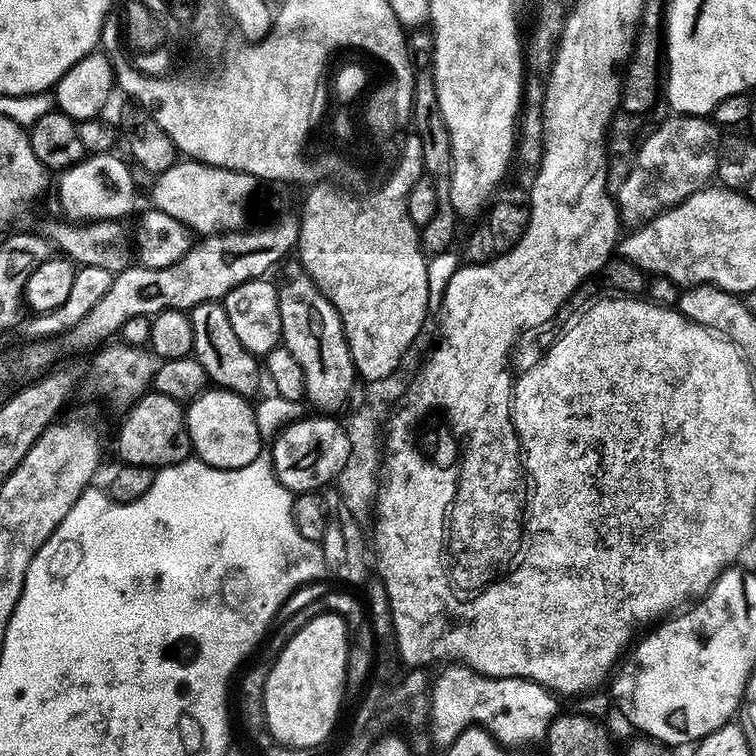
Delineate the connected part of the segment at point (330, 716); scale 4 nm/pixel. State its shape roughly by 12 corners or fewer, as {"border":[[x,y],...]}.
{"border":[[316,616],[271,661],[273,741],[316,748],[350,676],[350,633]]}

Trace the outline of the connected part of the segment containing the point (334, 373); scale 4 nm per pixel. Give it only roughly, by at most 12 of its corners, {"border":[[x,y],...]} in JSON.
{"border":[[299,263],[279,281],[283,347],[313,409],[348,400],[356,367],[334,306]]}

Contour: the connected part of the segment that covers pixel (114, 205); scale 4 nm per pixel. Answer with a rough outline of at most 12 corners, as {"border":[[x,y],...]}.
{"border":[[88,154],[59,176],[74,222],[131,217],[133,169]]}

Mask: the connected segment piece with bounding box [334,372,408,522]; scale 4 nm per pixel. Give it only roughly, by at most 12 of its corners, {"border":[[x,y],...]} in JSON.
{"border":[[366,385],[345,420],[350,453],[334,481],[344,512],[362,522],[376,490],[380,422],[402,392]]}

